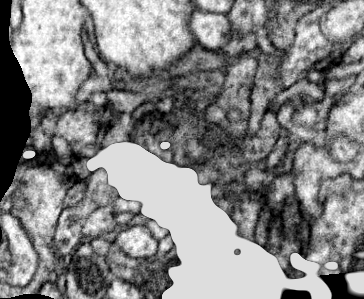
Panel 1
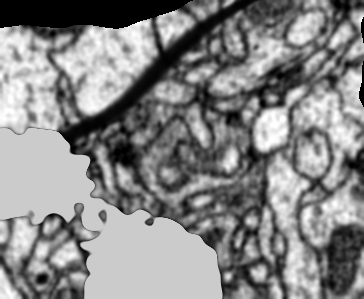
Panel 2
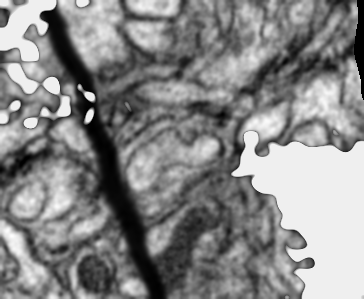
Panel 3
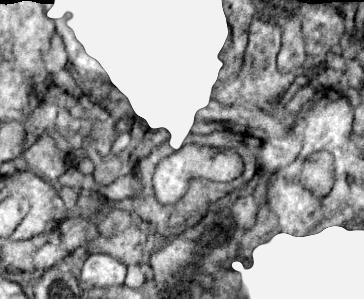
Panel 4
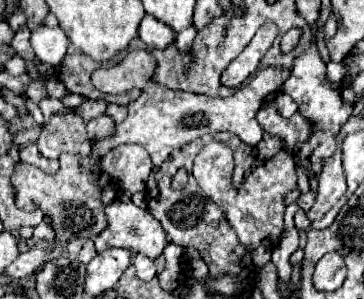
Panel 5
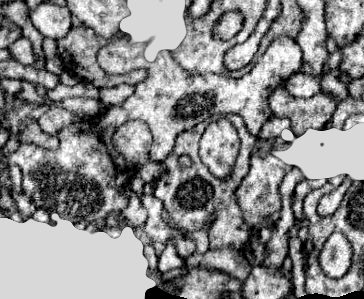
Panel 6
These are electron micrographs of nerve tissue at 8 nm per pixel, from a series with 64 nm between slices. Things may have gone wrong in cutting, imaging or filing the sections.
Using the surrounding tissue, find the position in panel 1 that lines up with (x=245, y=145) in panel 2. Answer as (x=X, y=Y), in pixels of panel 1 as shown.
(x=278, y=132)

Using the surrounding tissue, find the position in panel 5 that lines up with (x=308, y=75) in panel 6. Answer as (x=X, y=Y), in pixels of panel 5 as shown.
(x=303, y=92)

